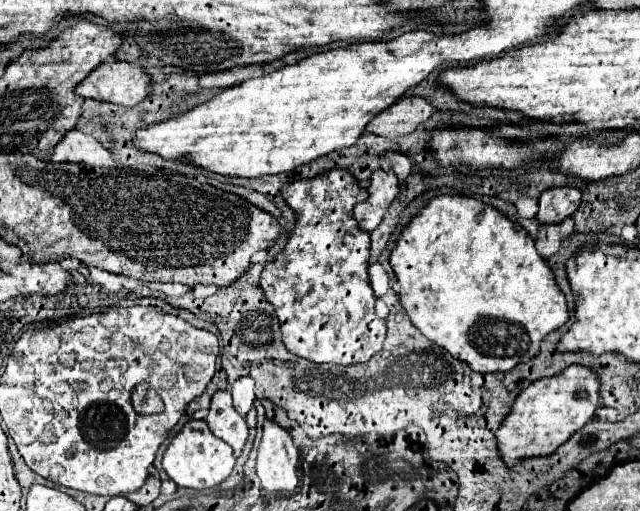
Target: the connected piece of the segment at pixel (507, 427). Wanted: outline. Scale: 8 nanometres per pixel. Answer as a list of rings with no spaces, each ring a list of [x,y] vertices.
[[[572,364],[560,374],[536,380],[526,390],[522,390],[510,414],[496,430],[498,450],[504,464],[514,466],[524,458],[554,454],[560,444],[564,444],[576,430],[580,430],[594,416],[596,404],[600,400],[598,388],[598,374],[592,368]]]

